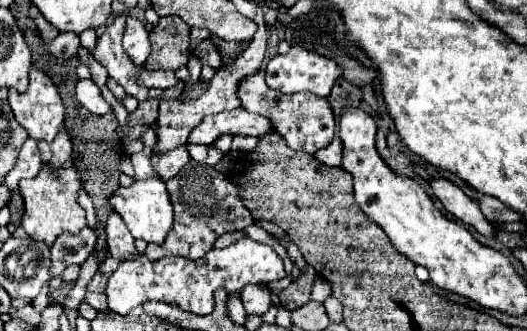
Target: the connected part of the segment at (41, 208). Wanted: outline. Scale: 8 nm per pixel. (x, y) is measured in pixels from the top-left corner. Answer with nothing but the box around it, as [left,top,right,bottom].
[20,164,86,244]

